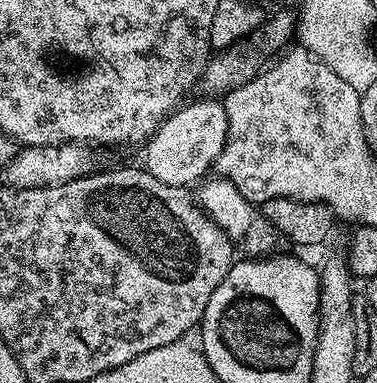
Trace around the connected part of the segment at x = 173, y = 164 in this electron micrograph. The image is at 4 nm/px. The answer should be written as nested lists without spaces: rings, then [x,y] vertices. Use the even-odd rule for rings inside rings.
[[[215,98],[202,99],[187,106],[182,105],[170,113],[158,125],[144,147],[146,148],[144,169],[165,184],[183,187],[194,185],[207,174],[205,172],[208,169],[212,169],[222,152],[227,132],[224,103]]]

